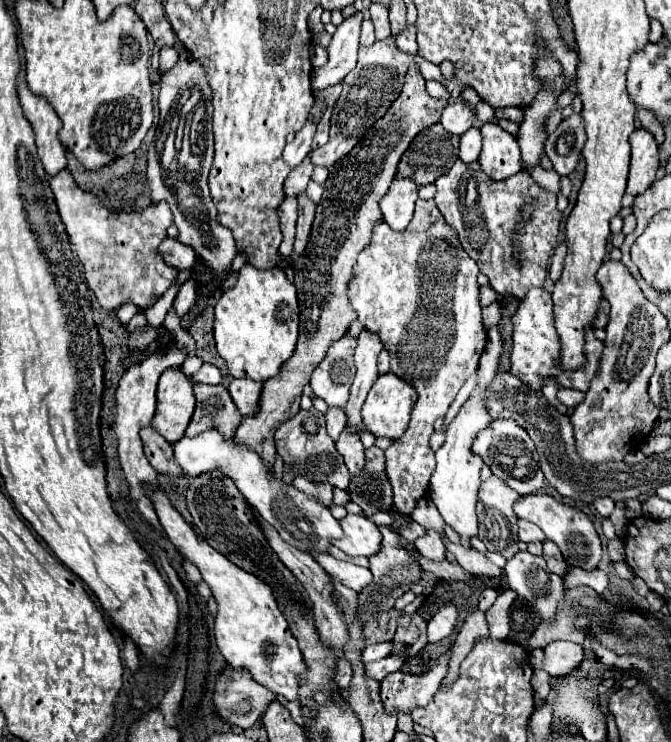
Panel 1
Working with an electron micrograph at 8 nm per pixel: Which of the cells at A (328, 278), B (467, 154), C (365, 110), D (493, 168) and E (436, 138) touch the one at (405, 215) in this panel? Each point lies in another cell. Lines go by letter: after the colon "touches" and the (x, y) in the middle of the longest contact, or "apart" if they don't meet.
A: touches (383, 196)
B: apart
C: apart
D: apart
E: touches (409, 179)

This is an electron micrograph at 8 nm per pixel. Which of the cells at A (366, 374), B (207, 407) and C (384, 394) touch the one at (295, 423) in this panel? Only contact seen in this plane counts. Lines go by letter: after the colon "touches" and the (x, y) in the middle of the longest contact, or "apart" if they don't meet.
A: apart
B: apart
C: apart

